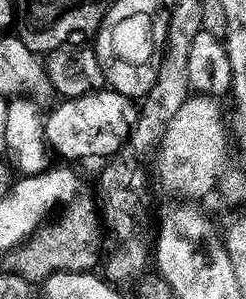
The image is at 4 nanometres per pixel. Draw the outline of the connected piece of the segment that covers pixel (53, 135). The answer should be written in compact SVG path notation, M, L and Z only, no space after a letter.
M112 90L92 92L88 96L77 99L66 99L60 104L61 106L55 109L50 116L48 113L44 117L45 139L48 147L53 147L65 159L62 160L65 162L73 162L69 160L93 160L96 156L105 156L104 158L116 156L129 143L129 135L132 134L139 117L138 105L132 99Z

